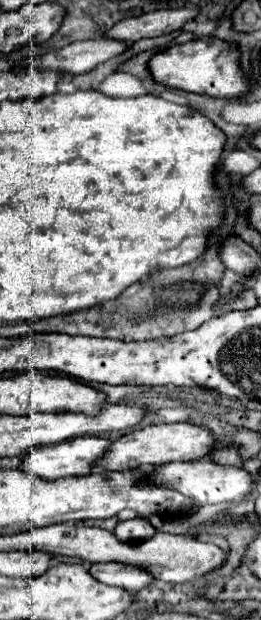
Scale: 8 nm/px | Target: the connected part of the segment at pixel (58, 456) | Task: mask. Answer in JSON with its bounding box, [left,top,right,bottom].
[22,436,112,480]

